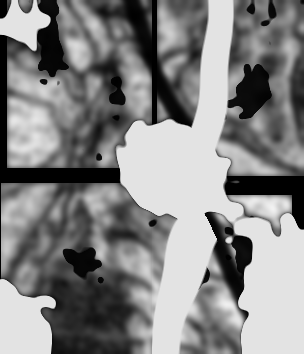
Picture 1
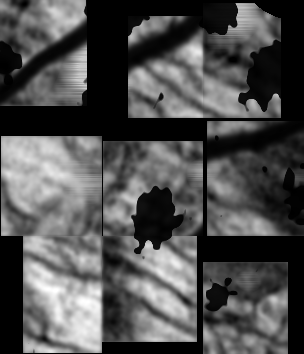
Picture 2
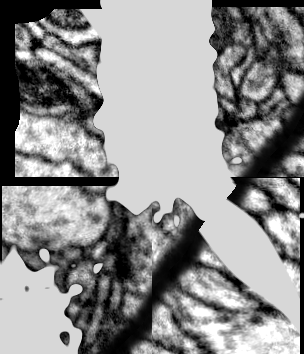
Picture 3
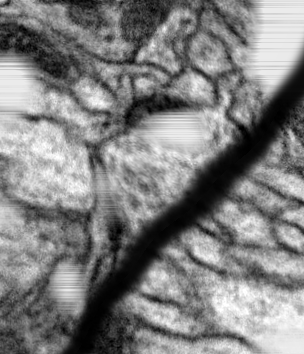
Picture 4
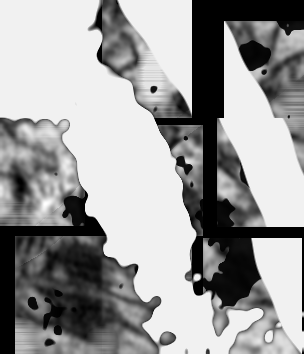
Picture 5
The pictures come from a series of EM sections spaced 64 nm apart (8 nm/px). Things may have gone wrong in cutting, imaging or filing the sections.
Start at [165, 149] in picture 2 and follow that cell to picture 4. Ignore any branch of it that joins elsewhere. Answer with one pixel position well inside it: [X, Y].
[209, 55]

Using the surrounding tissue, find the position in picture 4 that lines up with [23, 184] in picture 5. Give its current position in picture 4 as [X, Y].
[120, 225]

